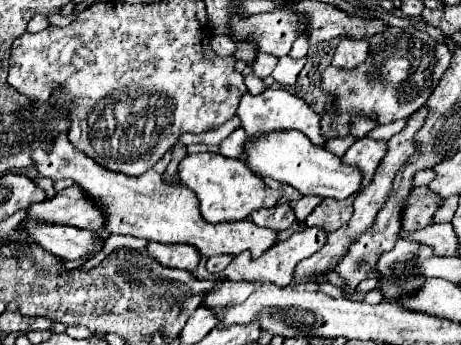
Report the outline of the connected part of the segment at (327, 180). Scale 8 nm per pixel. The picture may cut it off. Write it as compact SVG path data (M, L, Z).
M280 129L256 135L254 141L246 141L242 147L242 159L248 169L260 177L272 177L286 185L292 185L302 195L320 195L346 199L360 189L362 175L352 165L344 165L342 159L330 151L316 147L306 135L292 129Z

